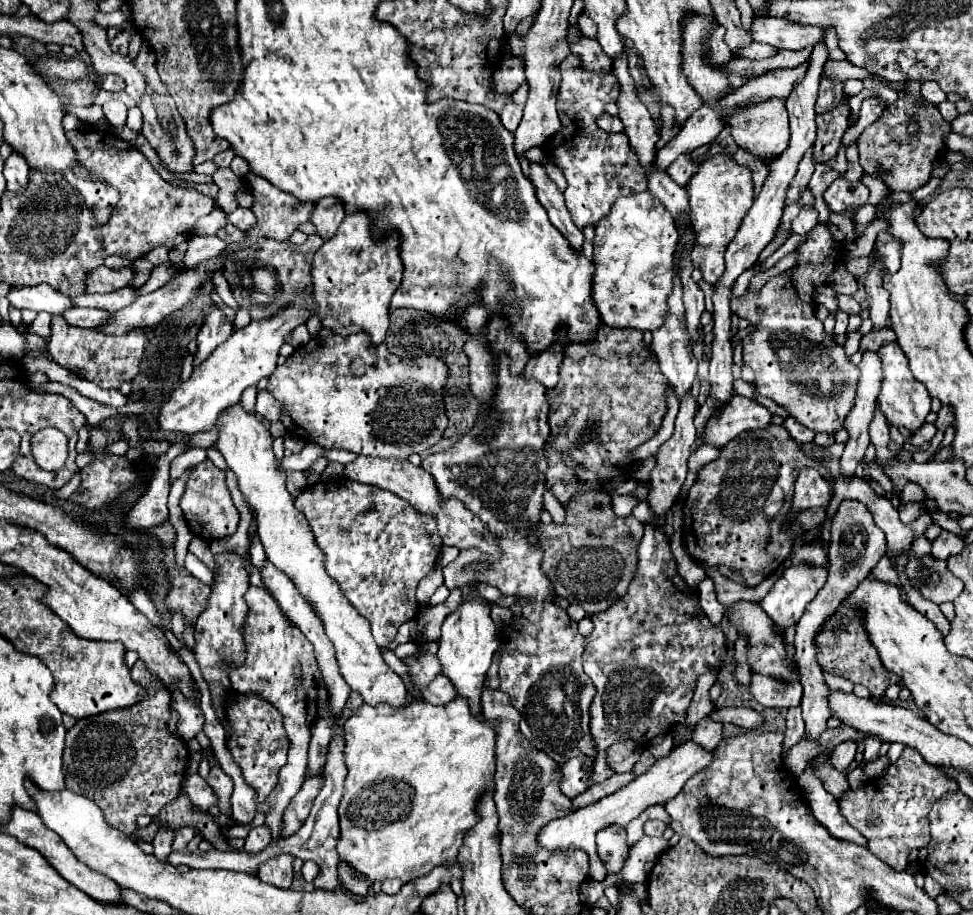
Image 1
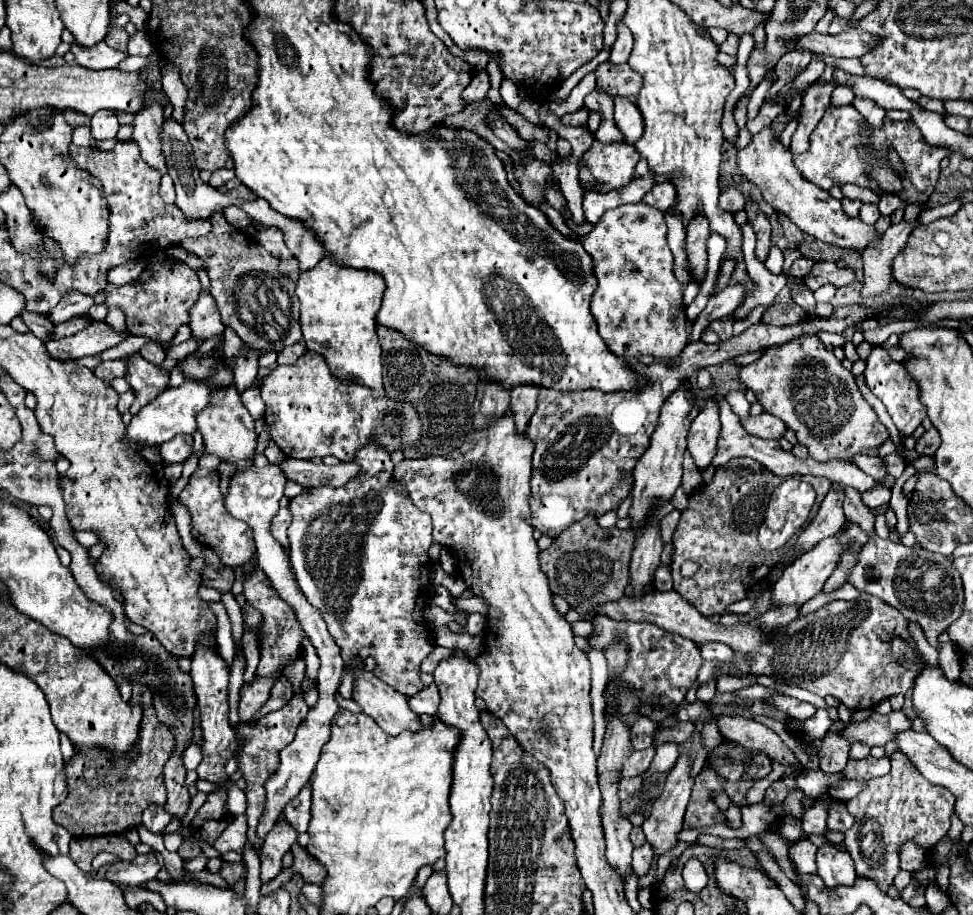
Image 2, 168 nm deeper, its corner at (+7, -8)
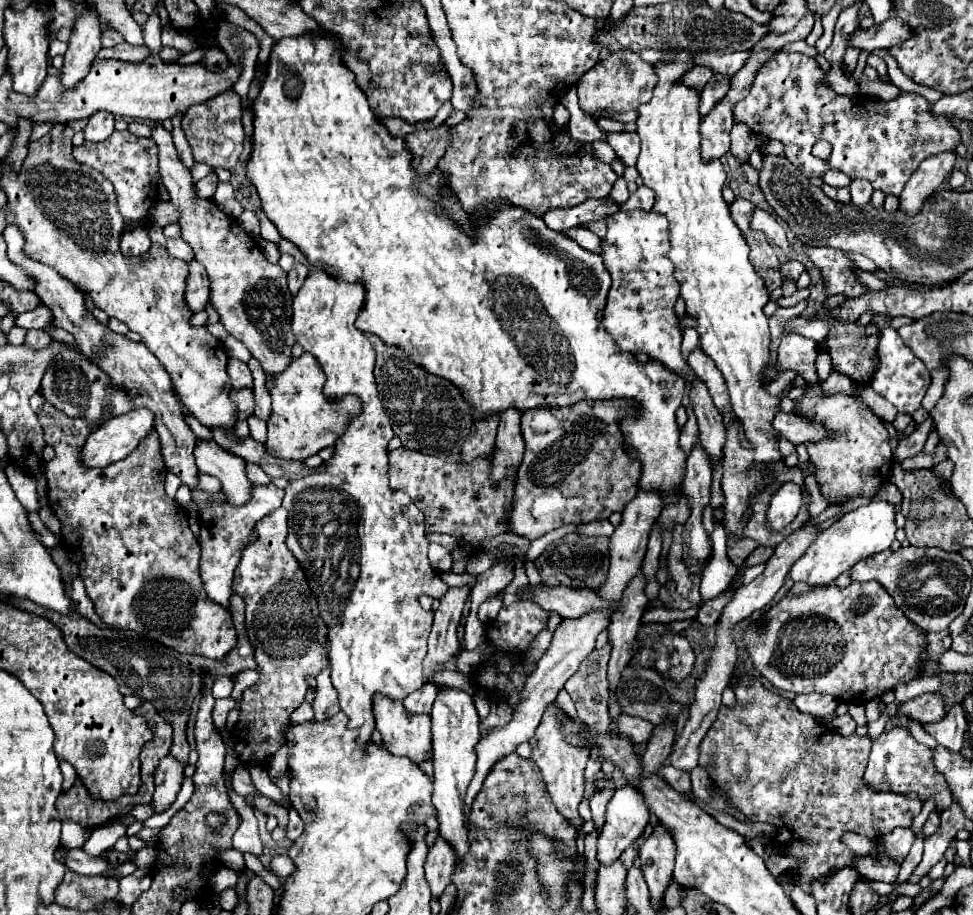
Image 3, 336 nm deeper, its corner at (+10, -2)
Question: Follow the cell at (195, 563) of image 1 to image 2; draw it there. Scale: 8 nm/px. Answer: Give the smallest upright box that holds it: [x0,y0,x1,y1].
[210,602,235,662]

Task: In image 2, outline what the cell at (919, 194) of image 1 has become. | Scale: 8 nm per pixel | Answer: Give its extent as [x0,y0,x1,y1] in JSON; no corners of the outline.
[878,194,906,216]

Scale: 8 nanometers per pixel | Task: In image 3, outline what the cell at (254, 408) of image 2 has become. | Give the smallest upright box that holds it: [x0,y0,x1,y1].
[228,358,252,388]

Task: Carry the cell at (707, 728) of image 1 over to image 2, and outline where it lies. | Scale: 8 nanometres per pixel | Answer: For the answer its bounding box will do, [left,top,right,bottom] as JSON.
[643,754,693,856]

